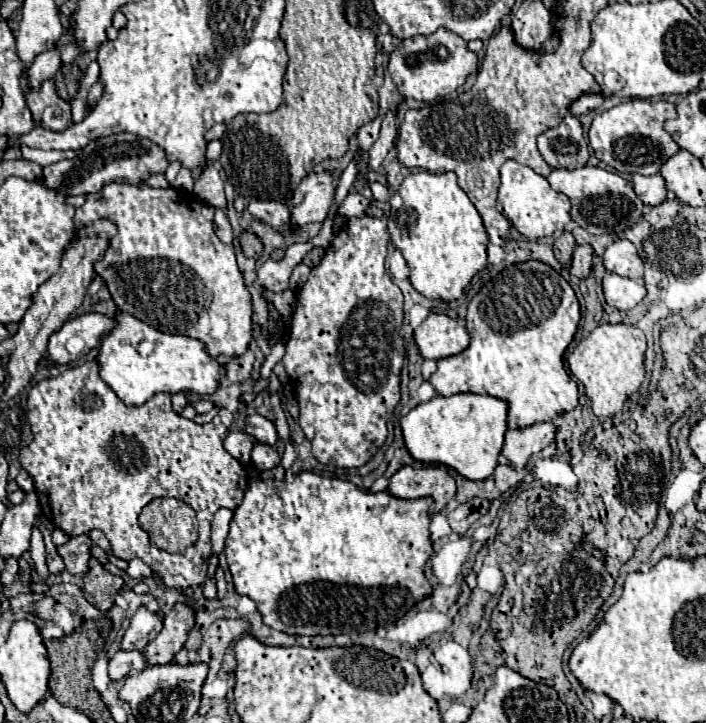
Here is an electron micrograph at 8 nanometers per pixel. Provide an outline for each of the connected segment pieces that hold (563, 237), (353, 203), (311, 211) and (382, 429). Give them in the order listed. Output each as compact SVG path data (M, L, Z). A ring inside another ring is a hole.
M564 230L564 232L552 242L552 248L554 248L554 256L556 256L556 260L558 260L560 264L568 264L570 258L572 258L572 250L574 250L574 246L576 246L574 236L572 236L568 230Z
M348 194L344 204L338 208L338 214L342 216L364 216L370 202L362 194Z
M328 172L306 176L286 202L292 226L322 222L332 204L334 184Z
M348 218L346 228L334 236L332 244L328 246L322 262L318 266L312 268L308 280L304 282L304 286L298 290L296 296L296 306L292 312L292 322L290 322L290 340L286 342L286 354L282 358L286 372L290 376L292 386L296 388L296 398L298 398L298 406L300 406L300 428L306 434L306 438L312 442L312 454L316 456L316 460L320 464L328 464L328 466L336 466L336 468L360 468L364 466L374 452L384 444L388 430L386 430L386 422L392 416L396 404L400 402L400 370L404 364L404 340L400 336L400 326L402 326L402 292L400 288L390 280L390 274L386 272L384 260L386 260L386 246L390 242L388 236L388 228L386 228L386 218Z

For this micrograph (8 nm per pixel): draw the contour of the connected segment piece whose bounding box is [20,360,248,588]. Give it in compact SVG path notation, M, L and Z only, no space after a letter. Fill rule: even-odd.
M90 360L82 366L68 368L56 378L48 378L32 386L28 392L28 422L34 440L20 452L20 464L36 482L34 488L46 518L50 518L68 536L88 534L94 528L102 530L110 540L110 548L116 558L140 558L156 576L160 576L166 588L194 588L204 584L208 560L212 556L212 518L220 508L238 508L248 488L246 470L222 446L228 426L232 424L232 414L228 410L222 408L212 422L198 426L172 410L168 394L156 394L142 406L126 406L100 378L98 360ZM164 496L180 498L196 510L198 540L184 554L168 554L166 550L152 546L148 532L142 530L138 522L140 510L152 502L152 498Z

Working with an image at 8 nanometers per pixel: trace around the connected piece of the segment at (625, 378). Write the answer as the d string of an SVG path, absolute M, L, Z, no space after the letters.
M602 324L582 338L572 352L566 354L572 376L584 384L586 396L592 402L592 410L600 418L614 416L624 400L636 392L644 380L644 350L646 336L636 326L626 324Z

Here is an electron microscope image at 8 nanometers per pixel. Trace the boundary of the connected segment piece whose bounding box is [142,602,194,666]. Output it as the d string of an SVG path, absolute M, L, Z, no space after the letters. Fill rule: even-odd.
M178 602L164 616L162 622L164 622L164 630L142 650L148 666L156 666L156 664L164 666L172 662L174 654L184 646L188 632L194 624L194 610L188 604Z

